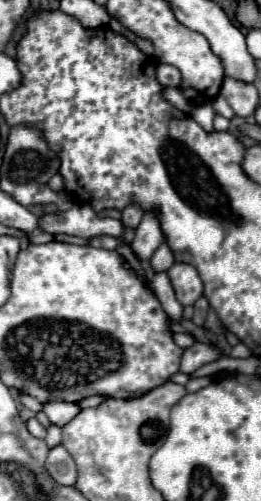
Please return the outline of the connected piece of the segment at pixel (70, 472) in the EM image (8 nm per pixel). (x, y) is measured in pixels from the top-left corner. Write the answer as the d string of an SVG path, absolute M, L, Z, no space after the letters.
M57 445L49 451L47 463L45 463L47 473L53 477L55 483L59 485L75 485L77 483L77 469L73 457L67 453L63 445Z

